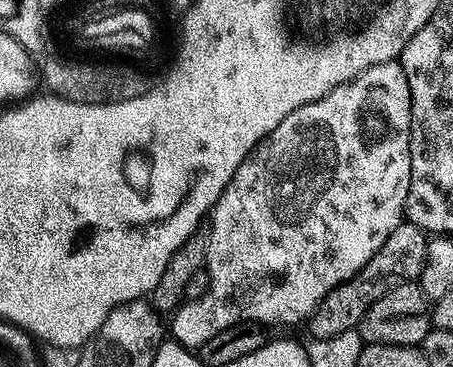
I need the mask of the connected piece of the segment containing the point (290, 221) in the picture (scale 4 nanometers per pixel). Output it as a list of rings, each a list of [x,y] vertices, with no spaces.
[[[391,61],[389,63],[381,63],[380,65],[372,65],[364,73],[360,73],[355,79],[350,79],[347,83],[341,83],[336,89],[332,89],[322,99],[312,101],[308,105],[300,105],[300,109],[296,109],[292,113],[288,113],[288,117],[284,117],[284,121],[280,121],[280,125],[276,125],[276,129],[272,129],[272,133],[268,133],[259,141],[257,147],[251,151],[249,157],[240,165],[240,169],[236,169],[236,173],[232,177],[232,181],[228,181],[228,185],[222,190],[222,195],[218,198],[218,203],[214,206],[212,214],[209,216],[210,231],[208,230],[208,238],[206,241],[206,266],[205,271],[210,278],[210,284],[207,285],[206,291],[198,299],[192,299],[183,302],[181,306],[173,312],[172,318],[169,320],[168,331],[172,334],[173,342],[179,343],[181,347],[191,349],[201,349],[208,341],[212,341],[212,337],[216,333],[220,333],[224,329],[228,329],[237,323],[256,323],[259,325],[267,325],[266,323],[302,323],[305,324],[309,320],[310,314],[314,312],[320,305],[320,301],[332,289],[336,289],[336,285],[340,285],[344,281],[348,281],[356,273],[360,273],[360,269],[364,269],[364,265],[368,265],[368,261],[372,261],[372,257],[380,249],[380,245],[384,245],[384,241],[388,241],[388,237],[392,237],[392,229],[396,229],[404,222],[404,212],[406,209],[406,198],[408,197],[408,185],[410,184],[410,90],[408,89],[408,81],[404,77],[404,69],[401,62]]]

